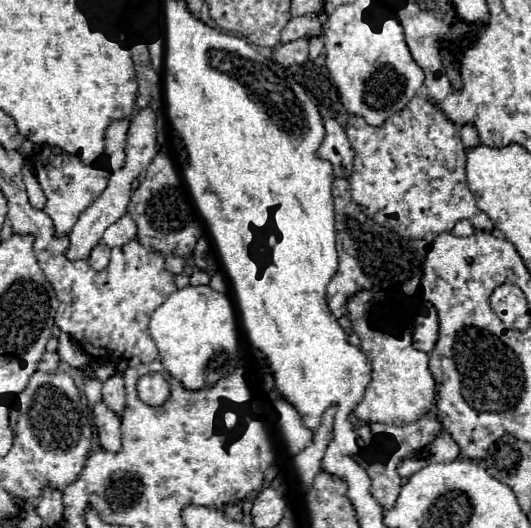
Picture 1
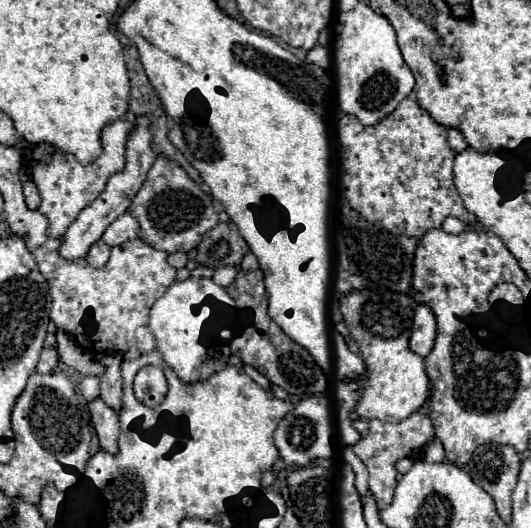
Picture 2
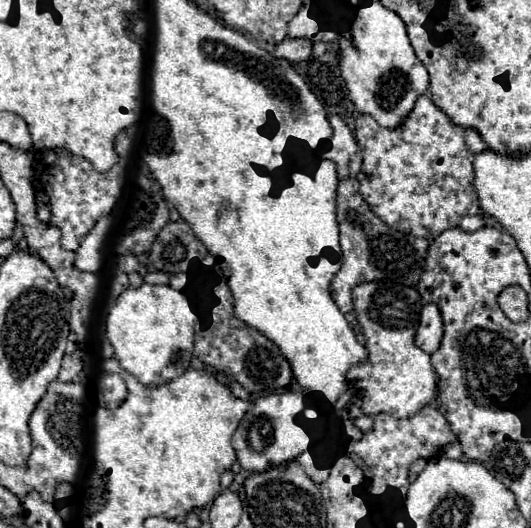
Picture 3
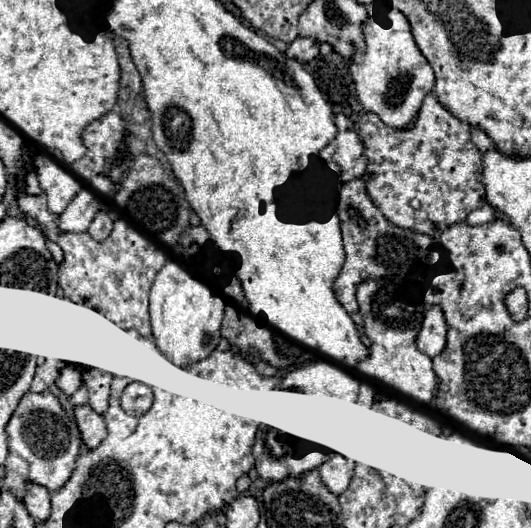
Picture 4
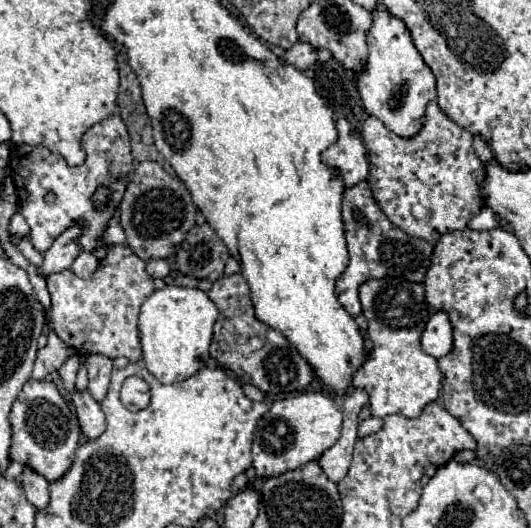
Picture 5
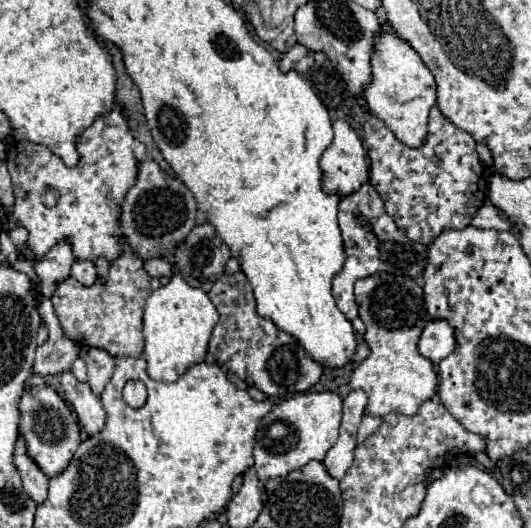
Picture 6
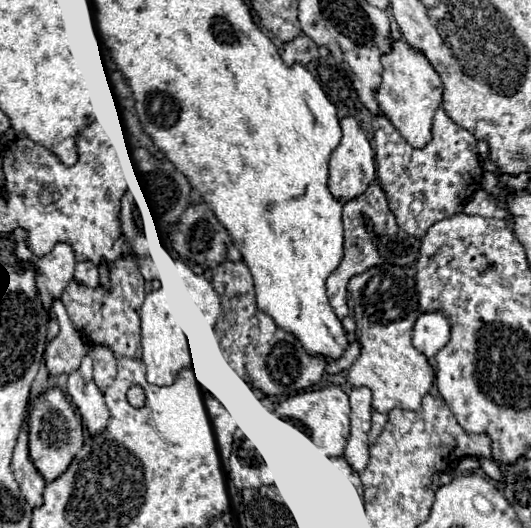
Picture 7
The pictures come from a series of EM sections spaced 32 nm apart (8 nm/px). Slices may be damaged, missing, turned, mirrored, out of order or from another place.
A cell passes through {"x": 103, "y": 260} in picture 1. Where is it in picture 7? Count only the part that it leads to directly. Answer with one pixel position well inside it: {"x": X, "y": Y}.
{"x": 87, "y": 272}

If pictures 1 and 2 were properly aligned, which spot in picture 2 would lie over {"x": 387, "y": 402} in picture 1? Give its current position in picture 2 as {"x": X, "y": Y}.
{"x": 386, "y": 402}

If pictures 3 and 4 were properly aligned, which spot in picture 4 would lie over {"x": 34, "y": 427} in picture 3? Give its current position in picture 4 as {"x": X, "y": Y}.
{"x": 8, "y": 434}

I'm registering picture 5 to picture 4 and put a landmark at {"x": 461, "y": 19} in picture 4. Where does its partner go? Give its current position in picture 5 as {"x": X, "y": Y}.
{"x": 462, "y": 24}

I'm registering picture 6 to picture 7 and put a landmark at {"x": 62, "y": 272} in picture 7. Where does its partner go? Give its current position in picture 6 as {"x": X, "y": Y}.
{"x": 56, "y": 276}

